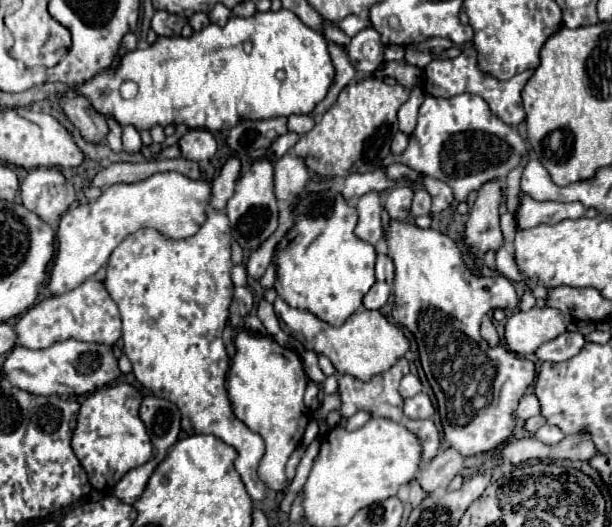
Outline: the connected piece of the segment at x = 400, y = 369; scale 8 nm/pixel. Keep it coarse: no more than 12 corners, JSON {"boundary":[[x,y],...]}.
{"boundary":[[405,357],[367,383],[339,379],[341,415],[359,409],[399,423],[403,417],[401,377]]}

